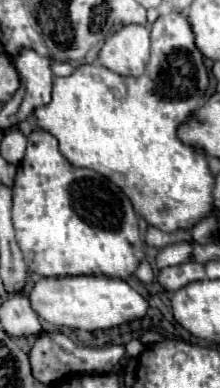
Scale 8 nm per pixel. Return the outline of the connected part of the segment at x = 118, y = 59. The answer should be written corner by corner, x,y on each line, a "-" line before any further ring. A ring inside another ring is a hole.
126,25
106,39
98,63
118,75
142,75
150,57
150,31
144,25

